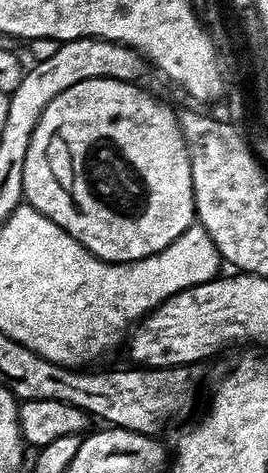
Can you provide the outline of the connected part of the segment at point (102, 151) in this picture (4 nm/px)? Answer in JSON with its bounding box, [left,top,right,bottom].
[22,79,196,263]

